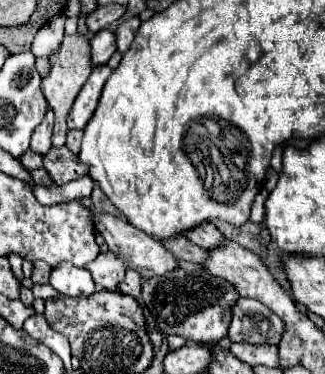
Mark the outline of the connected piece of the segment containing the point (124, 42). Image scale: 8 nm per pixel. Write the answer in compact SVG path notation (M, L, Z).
M139 17L127 19L127 21L123 21L123 23L119 25L119 29L115 31L119 53L125 53L125 51L131 47L131 43L133 43L133 39L135 39L135 33L137 33L139 25L141 25L141 19L139 19Z

